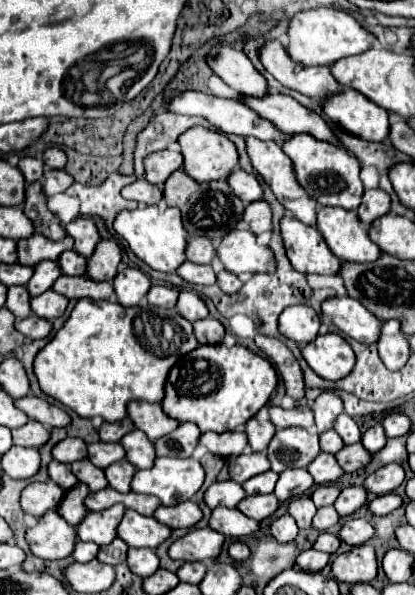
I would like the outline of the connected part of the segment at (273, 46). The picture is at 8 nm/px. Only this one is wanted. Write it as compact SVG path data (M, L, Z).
M265 39L259 47L259 59L263 67L285 87L305 93L307 97L327 97L343 87L331 77L327 67L303 67L295 63L285 47L277 39Z

